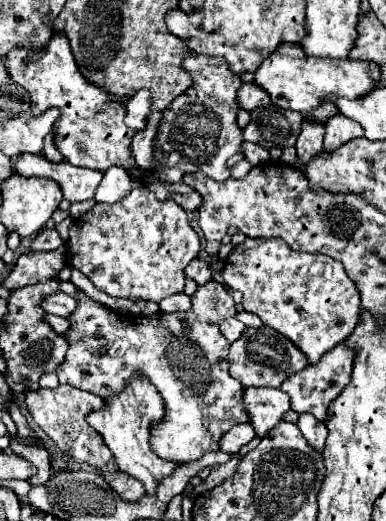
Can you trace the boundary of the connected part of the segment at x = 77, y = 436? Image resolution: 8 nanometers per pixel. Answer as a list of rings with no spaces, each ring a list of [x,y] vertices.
[[[62,384],[58,388],[38,388],[34,392],[24,392],[24,394],[26,394],[26,406],[28,406],[32,420],[48,434],[48,438],[66,456],[70,456],[72,460],[80,464],[84,462],[92,468],[98,468],[104,480],[110,484],[110,488],[118,492],[120,496],[124,496],[124,500],[138,500],[140,496],[144,496],[146,492],[144,484],[116,468],[112,452],[108,452],[108,446],[104,444],[104,440],[100,440],[100,434],[86,422],[86,414],[100,408],[100,404],[104,404],[100,396],[72,388],[72,386],[62,386]]]

